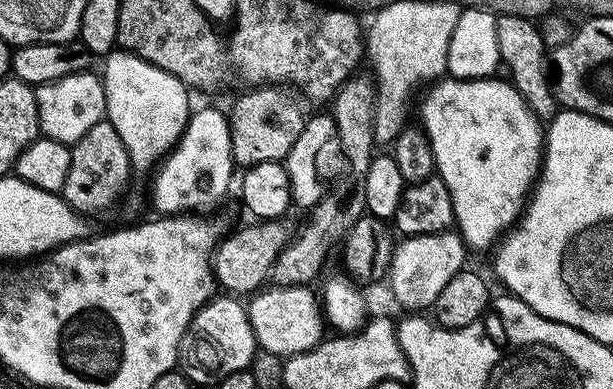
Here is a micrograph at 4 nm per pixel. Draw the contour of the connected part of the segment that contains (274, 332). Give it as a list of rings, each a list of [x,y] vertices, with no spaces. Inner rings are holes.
[[[311,287],[268,288],[257,293],[247,307],[250,324],[255,331],[259,347],[267,354],[279,355],[284,360],[304,352],[312,351],[325,339],[326,329],[323,307],[316,292]]]

